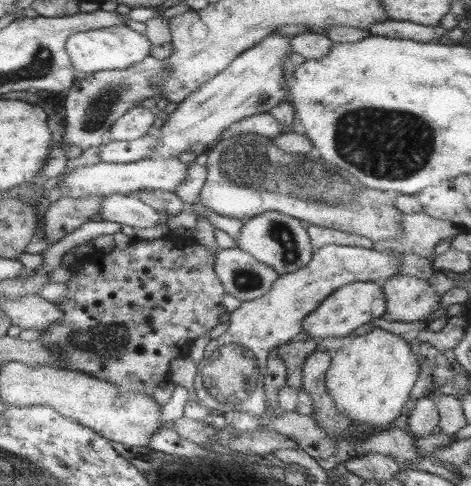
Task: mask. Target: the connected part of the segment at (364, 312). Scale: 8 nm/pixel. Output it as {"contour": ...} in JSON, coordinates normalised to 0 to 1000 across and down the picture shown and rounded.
{"contour":[[[792,580],[743,582],[699,605],[667,642],[645,652],[641,675],[658,700],[690,693],[735,693],[769,667],[807,654],[822,642],[820,611],[811,593]]]}

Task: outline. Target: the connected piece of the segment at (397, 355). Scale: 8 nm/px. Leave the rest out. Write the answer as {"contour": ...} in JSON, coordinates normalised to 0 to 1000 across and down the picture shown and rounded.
{"contour":[[[794,673],[786,683],[752,693],[752,700],[741,712],[730,712],[730,716],[720,716],[703,724],[703,747],[690,770],[690,788],[696,800],[696,811],[709,821],[713,829],[715,844],[726,846],[728,854],[735,854],[743,868],[786,872],[790,877],[822,874],[832,868],[839,860],[845,860],[856,850],[856,844],[866,827],[873,825],[868,811],[873,800],[885,784],[892,765],[887,733],[879,728],[879,716],[870,708],[864,691],[841,689],[824,679],[815,679],[807,673]]]}

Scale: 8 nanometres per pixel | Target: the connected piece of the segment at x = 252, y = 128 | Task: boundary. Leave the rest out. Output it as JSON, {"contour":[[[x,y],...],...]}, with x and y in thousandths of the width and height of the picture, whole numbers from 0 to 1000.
{"contour":[[[569,230],[537,235],[497,251],[480,267],[473,267],[467,284],[480,288],[499,280],[522,280],[539,274],[573,286],[599,272],[605,272],[601,255]]]}

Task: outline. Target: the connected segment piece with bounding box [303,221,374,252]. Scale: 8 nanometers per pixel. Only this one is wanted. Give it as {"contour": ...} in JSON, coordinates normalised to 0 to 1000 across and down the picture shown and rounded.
{"contour":[[[643,455],[658,488],[658,510],[671,516],[696,502],[713,502],[726,508],[762,508],[790,512],[794,502],[790,494],[777,486],[756,479],[726,475],[701,467],[671,465]]]}

